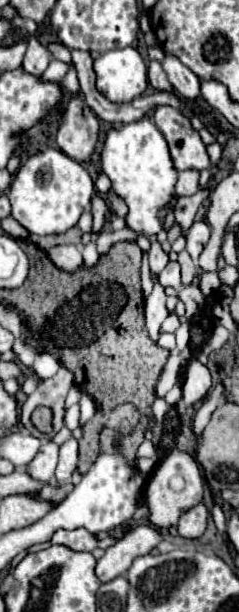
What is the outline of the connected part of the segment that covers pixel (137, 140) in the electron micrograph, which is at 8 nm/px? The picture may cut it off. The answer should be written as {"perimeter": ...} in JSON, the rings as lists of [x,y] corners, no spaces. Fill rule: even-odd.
{"perimeter":[[[142,119],[122,125],[120,129],[110,129],[100,153],[100,165],[102,171],[110,177],[112,189],[128,205],[126,213],[128,229],[142,233],[146,237],[160,233],[162,231],[160,209],[168,209],[176,197],[174,187],[178,181],[178,171],[172,163],[168,143],[162,131],[154,125],[154,121]]]}

